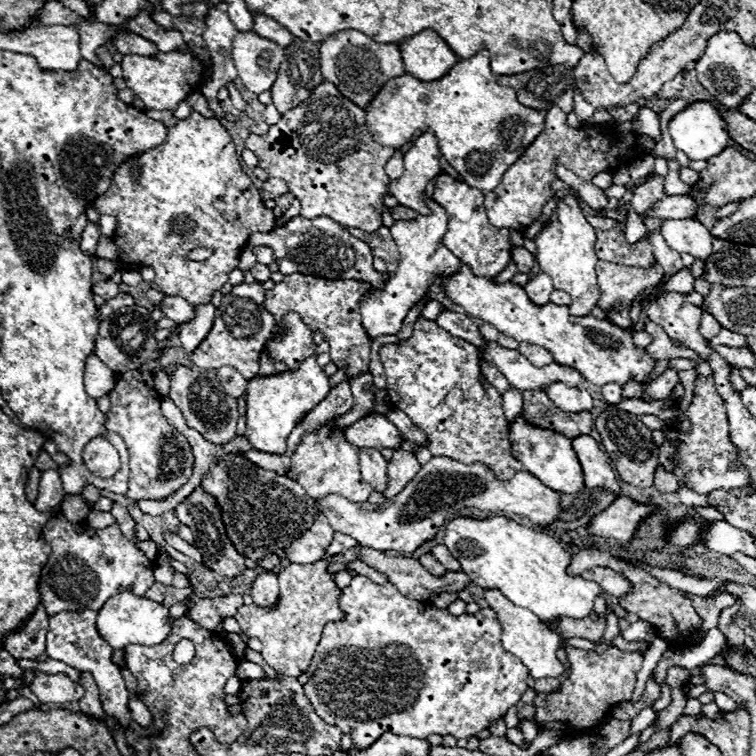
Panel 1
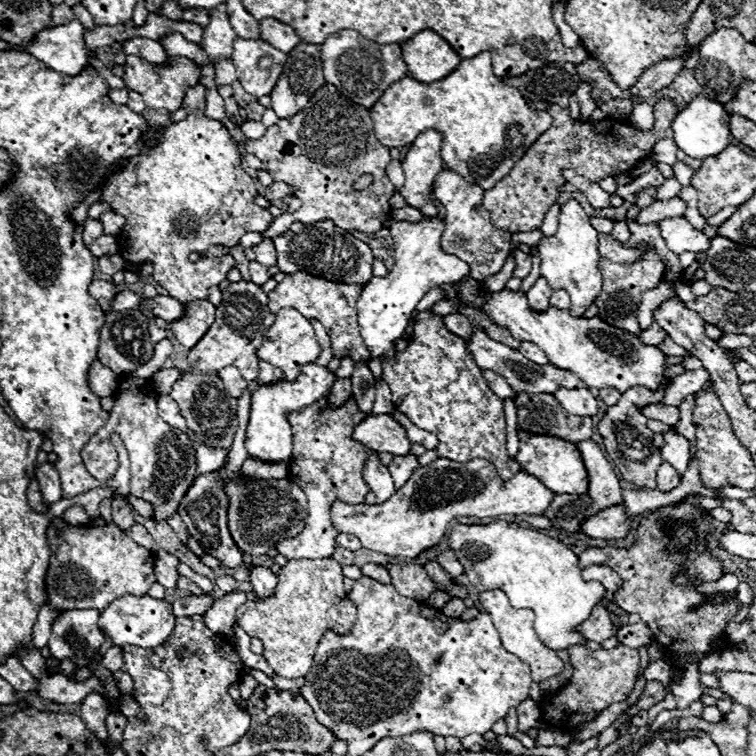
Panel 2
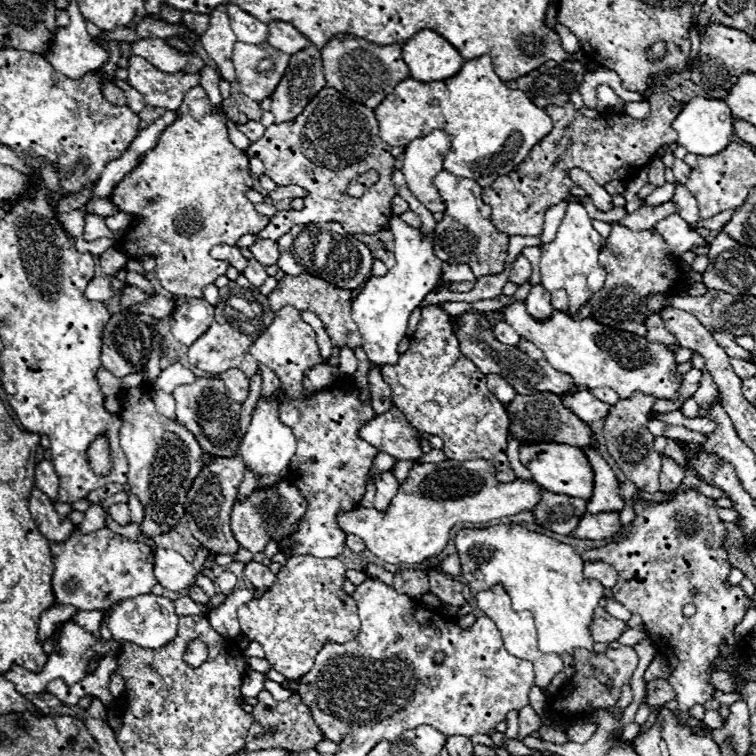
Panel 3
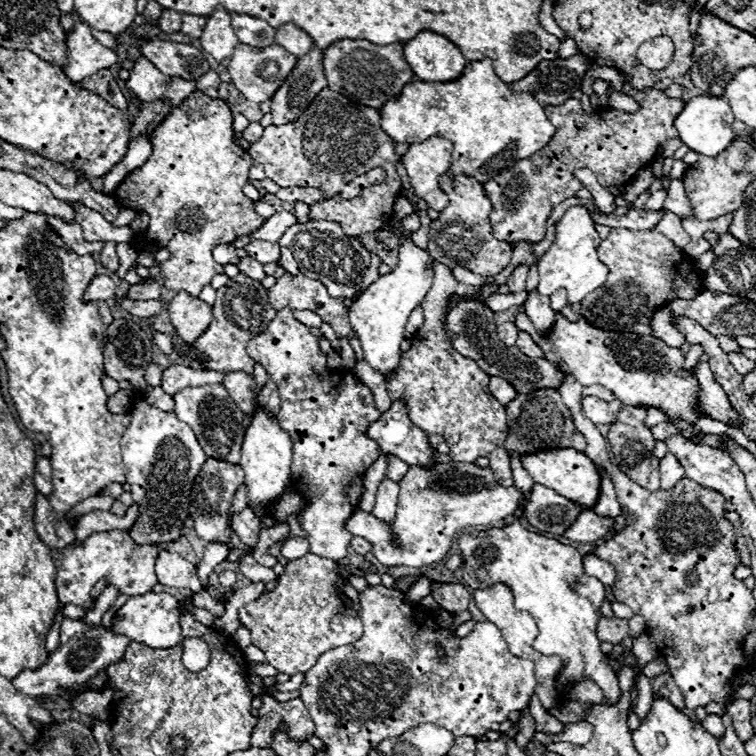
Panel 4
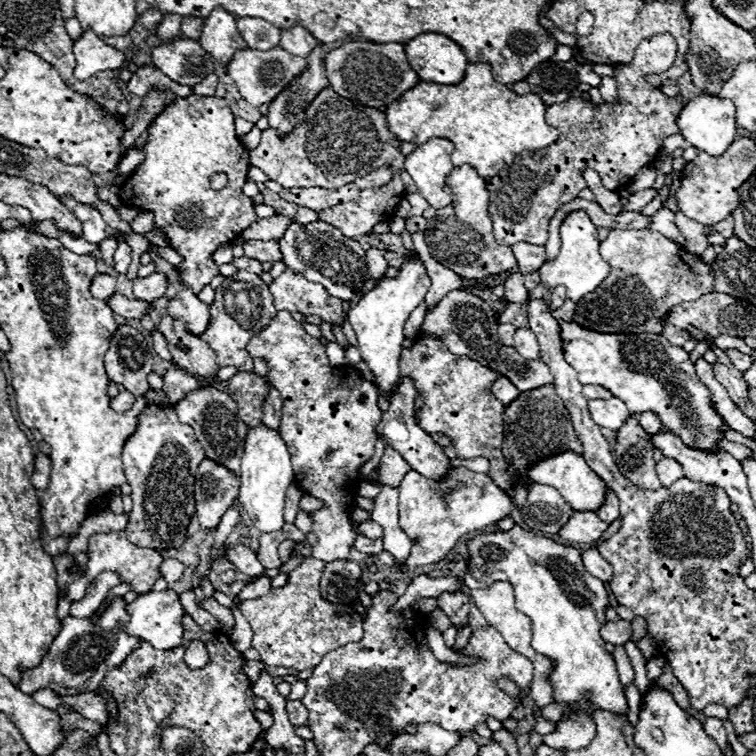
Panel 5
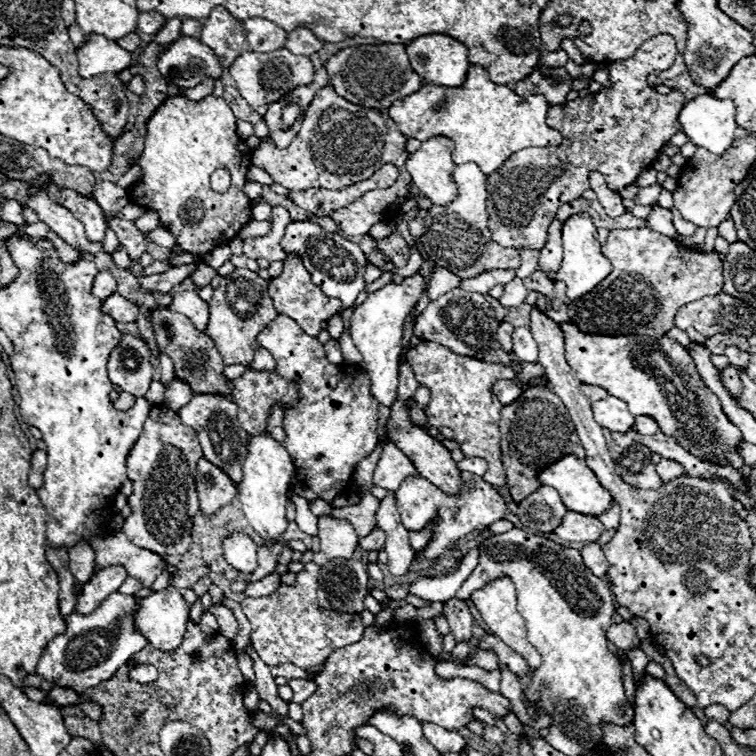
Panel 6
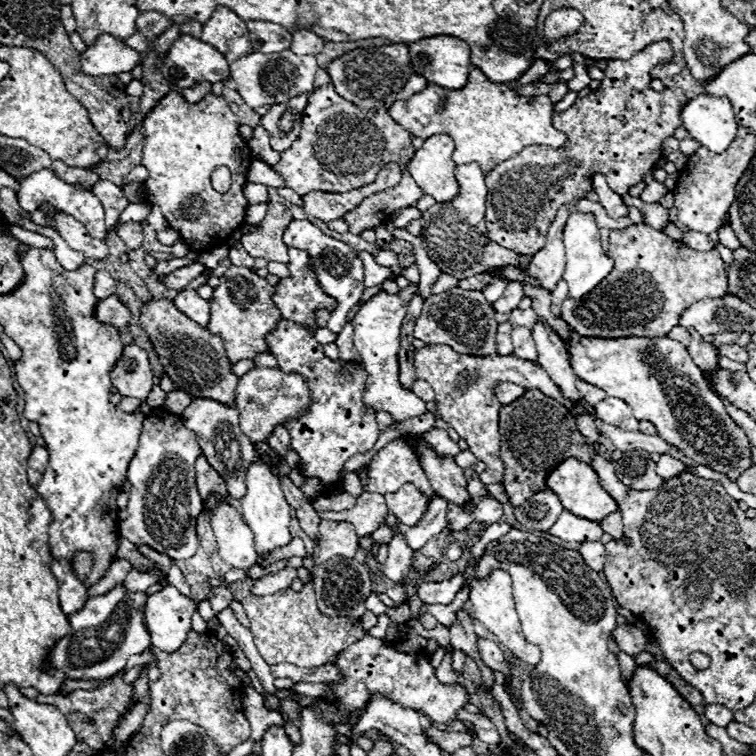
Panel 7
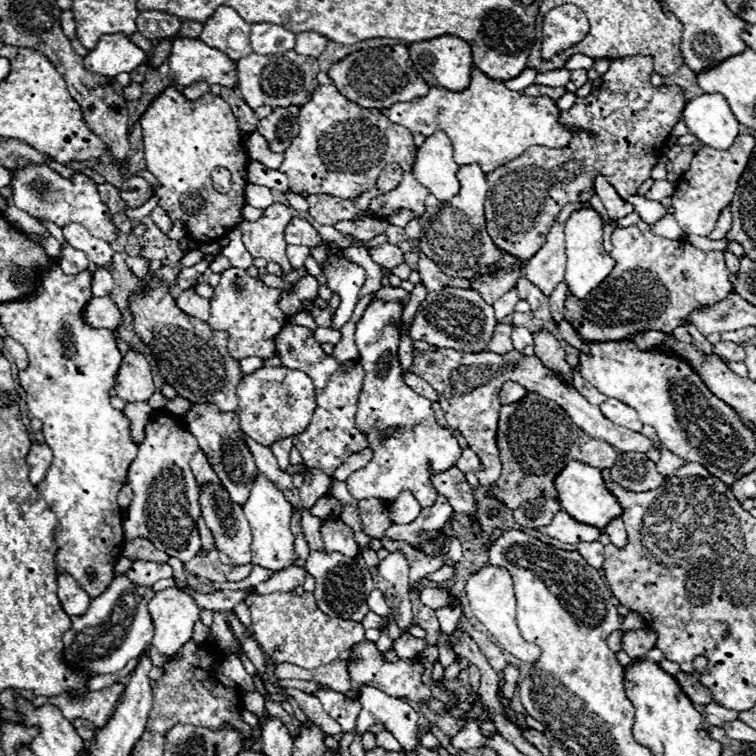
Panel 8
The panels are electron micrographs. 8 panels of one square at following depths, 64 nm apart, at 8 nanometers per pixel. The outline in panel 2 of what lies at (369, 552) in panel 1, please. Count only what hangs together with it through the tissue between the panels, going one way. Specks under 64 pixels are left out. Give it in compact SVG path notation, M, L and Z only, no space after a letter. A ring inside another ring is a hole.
M394 564L394 566L386 566L386 570L390 572L392 586L402 596L408 596L412 600L422 602L432 592L436 592L434 582L428 578L428 574L426 574L426 570L422 566L416 566L416 564Z

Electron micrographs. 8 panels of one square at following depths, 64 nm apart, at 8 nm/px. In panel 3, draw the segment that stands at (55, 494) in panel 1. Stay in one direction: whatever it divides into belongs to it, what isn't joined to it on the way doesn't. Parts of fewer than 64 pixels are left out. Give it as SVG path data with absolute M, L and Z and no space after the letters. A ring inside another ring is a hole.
M40 460L36 464L36 476L34 478L36 478L36 488L40 488L50 500L54 500L58 494L58 476L54 472L52 462Z

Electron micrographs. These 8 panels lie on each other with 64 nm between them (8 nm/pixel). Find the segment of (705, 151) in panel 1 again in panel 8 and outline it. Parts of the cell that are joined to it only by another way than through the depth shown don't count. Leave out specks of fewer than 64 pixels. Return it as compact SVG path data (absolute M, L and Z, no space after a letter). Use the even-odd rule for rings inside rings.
M702 94L688 100L682 120L704 146L716 150L728 150L740 132L740 122L720 94Z

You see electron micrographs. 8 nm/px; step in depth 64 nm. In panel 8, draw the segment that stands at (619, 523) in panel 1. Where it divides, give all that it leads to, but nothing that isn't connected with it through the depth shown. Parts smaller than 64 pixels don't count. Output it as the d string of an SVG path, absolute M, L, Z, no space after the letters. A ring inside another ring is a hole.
M556 512L552 522L544 528L536 528L538 532L550 536L550 538L556 538L560 542L566 542L566 544L578 544L578 542L594 542L598 540L600 536L600 530L598 528L592 528L592 526L586 526L586 524L578 524L576 520L572 520L568 516L568 512Z

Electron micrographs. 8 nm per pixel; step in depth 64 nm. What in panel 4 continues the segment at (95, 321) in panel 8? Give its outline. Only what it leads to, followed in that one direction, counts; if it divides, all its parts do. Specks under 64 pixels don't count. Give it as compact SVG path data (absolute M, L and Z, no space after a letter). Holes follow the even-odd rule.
M128 296L120 298L118 304L120 304L122 310L126 310L128 314L138 316L138 318L156 316L156 314L160 314L160 310L164 308L162 300L146 300L146 302L140 302L140 300L128 300Z

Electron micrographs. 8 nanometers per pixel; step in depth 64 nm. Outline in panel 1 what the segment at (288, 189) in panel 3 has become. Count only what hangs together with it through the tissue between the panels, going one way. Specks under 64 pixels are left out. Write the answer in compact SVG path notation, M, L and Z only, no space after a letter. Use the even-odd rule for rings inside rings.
M270 178L270 180L264 182L264 186L262 186L262 200L274 200L274 198L286 194L286 192L288 192L288 186L284 184L284 180L280 180L280 178Z

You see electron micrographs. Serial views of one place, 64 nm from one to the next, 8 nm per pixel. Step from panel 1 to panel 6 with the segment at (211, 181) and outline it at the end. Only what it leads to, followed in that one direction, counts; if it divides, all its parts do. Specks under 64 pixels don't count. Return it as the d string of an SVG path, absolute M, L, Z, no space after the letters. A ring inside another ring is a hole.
M184 96L166 98L164 104L160 104L156 112L148 118L144 138L144 150L138 160L142 168L142 178L132 184L130 202L146 206L148 210L158 210L164 228L176 236L176 244L182 246L190 256L202 258L212 248L236 238L240 228L252 220L250 200L242 192L246 172L252 164L252 148L236 134L236 118L226 100L216 96L206 96L200 102L192 102ZM220 166L228 168L232 174L232 186L222 194L210 188L210 174ZM198 262L198 270L196 270L190 278L196 282L196 286L198 286L198 288L202 288L202 286L210 284L210 280L212 280L214 276L216 276L216 270L214 270L214 268L210 268L210 266L206 266L206 264Z

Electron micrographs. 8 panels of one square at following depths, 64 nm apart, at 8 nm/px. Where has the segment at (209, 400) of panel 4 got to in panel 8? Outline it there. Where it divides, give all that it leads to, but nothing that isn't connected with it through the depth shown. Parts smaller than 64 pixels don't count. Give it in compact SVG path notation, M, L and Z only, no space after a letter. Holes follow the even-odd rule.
M192 404L192 408L188 410L188 414L184 414L186 422L188 422L188 430L196 436L200 450L204 450L208 464L212 466L212 470L216 472L216 476L220 478L220 482L226 486L230 500L244 504L246 496L250 494L250 488L256 480L256 464L252 454L248 452L248 448L244 446L244 440L238 436L238 428L240 428L240 418L236 412L218 412L214 404Z

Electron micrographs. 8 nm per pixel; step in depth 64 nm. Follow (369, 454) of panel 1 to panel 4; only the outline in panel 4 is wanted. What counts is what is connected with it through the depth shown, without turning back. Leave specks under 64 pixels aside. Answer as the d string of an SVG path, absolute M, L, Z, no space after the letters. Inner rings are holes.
M384 478L378 486L378 492L376 492L376 504L374 504L374 510L372 514L378 518L378 520L384 520L388 524L394 522L396 518L396 504L398 504L398 484Z

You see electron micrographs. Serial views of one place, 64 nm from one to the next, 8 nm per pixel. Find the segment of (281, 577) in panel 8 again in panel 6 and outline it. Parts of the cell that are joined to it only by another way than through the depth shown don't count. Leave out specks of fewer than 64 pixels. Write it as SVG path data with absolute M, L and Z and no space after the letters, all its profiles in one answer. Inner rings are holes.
M272 572L272 574L264 576L264 578L258 580L258 582L250 582L244 592L246 592L246 596L256 596L256 598L260 598L260 596L268 596L268 594L276 592L274 586L280 588L280 576Z

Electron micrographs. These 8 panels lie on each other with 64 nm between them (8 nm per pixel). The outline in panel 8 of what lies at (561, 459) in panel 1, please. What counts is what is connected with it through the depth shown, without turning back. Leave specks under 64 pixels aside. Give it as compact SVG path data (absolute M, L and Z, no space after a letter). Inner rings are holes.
M570 462L568 468L564 468L558 474L554 484L556 484L556 490L560 494L562 510L566 510L576 522L582 522L582 524L588 524L588 526L602 530L606 524L612 522L612 518L622 516L622 508L620 508L616 496L612 496L612 492L604 486L602 472L584 464L584 462Z

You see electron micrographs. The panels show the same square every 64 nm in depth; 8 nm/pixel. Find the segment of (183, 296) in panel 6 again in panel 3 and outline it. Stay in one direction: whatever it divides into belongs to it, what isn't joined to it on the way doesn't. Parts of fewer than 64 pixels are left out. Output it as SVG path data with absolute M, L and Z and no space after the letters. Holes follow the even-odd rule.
M176 298L176 312L170 318L170 330L174 338L186 346L192 346L212 324L214 306L206 300Z

